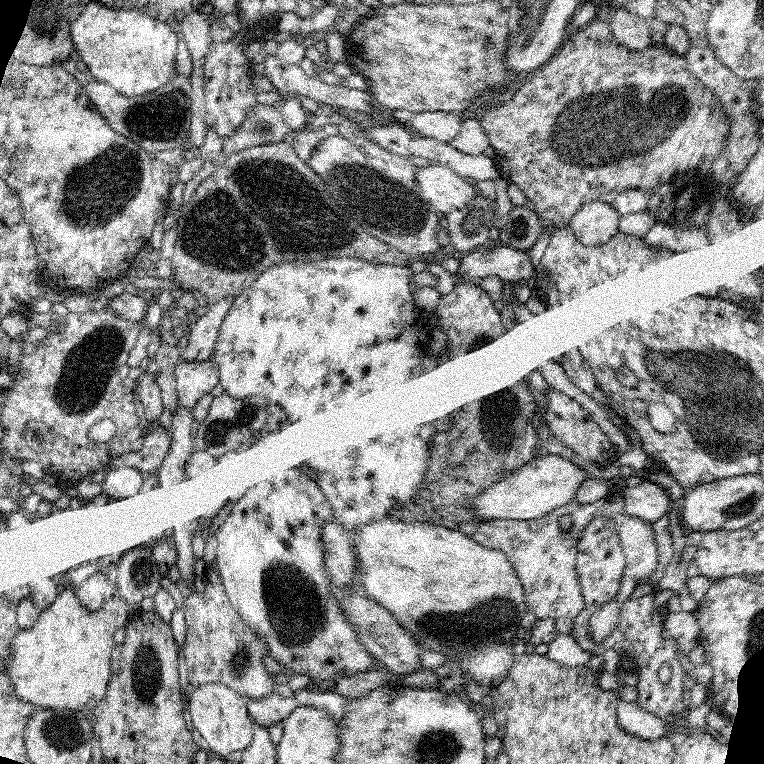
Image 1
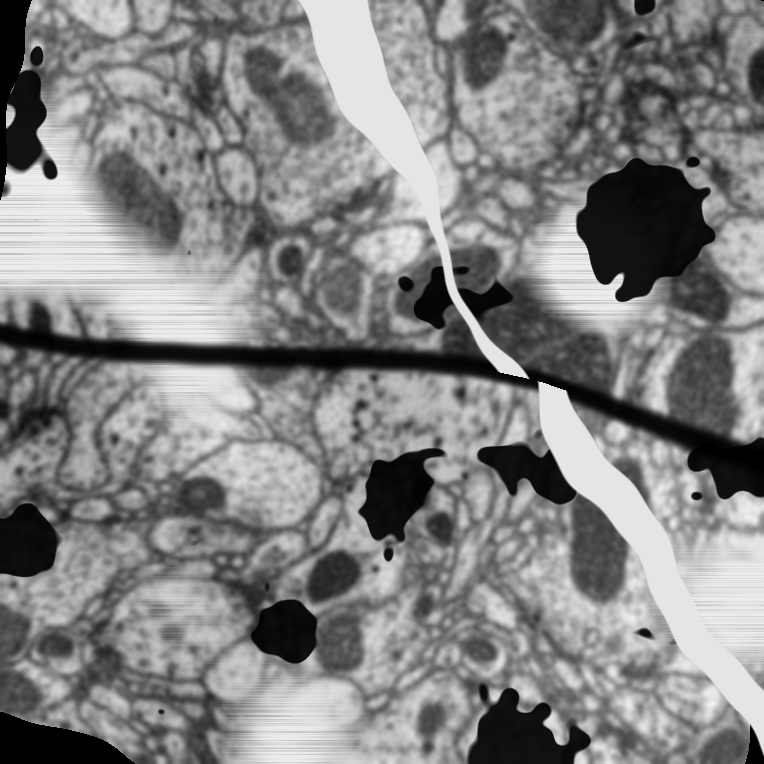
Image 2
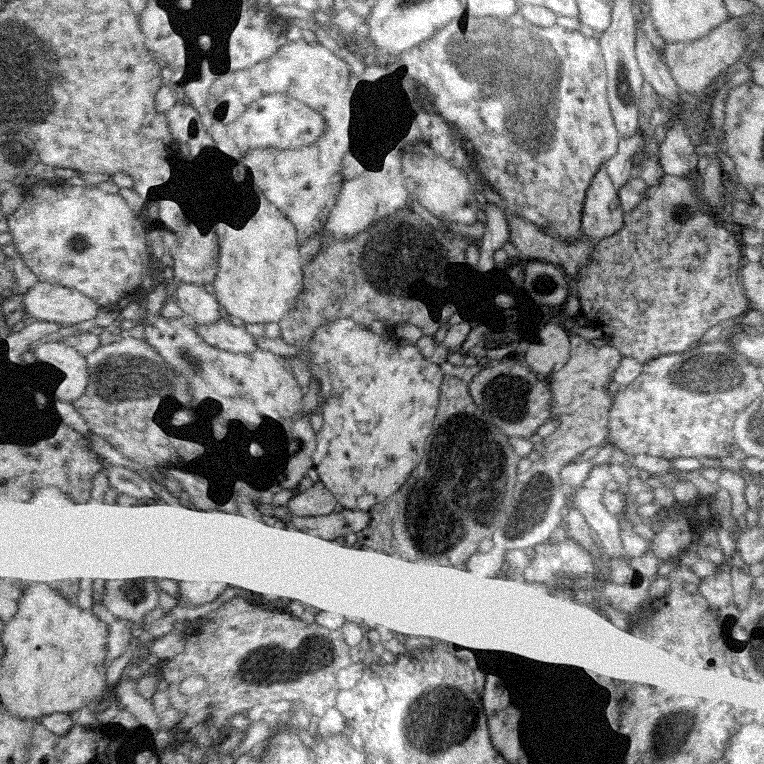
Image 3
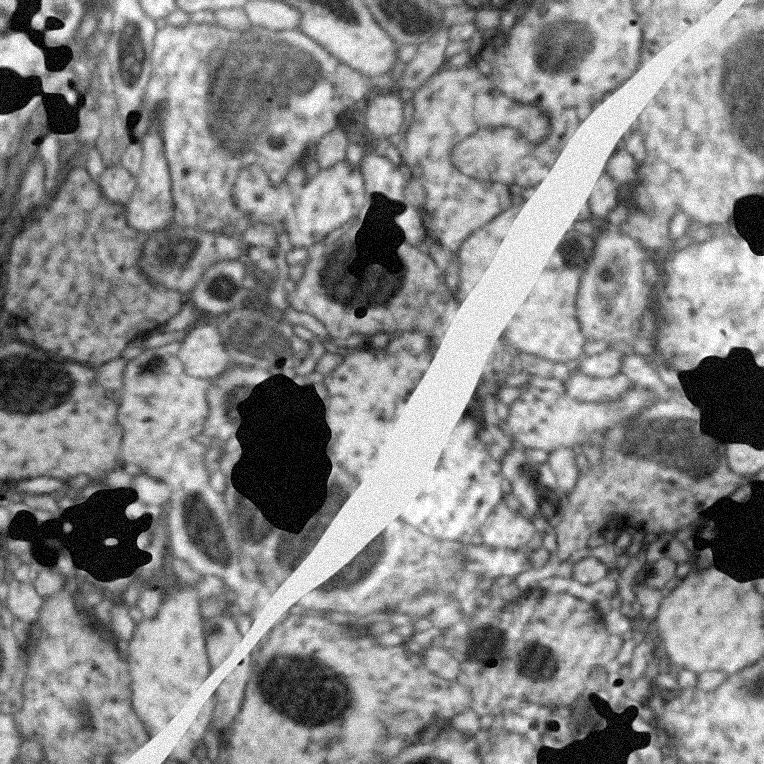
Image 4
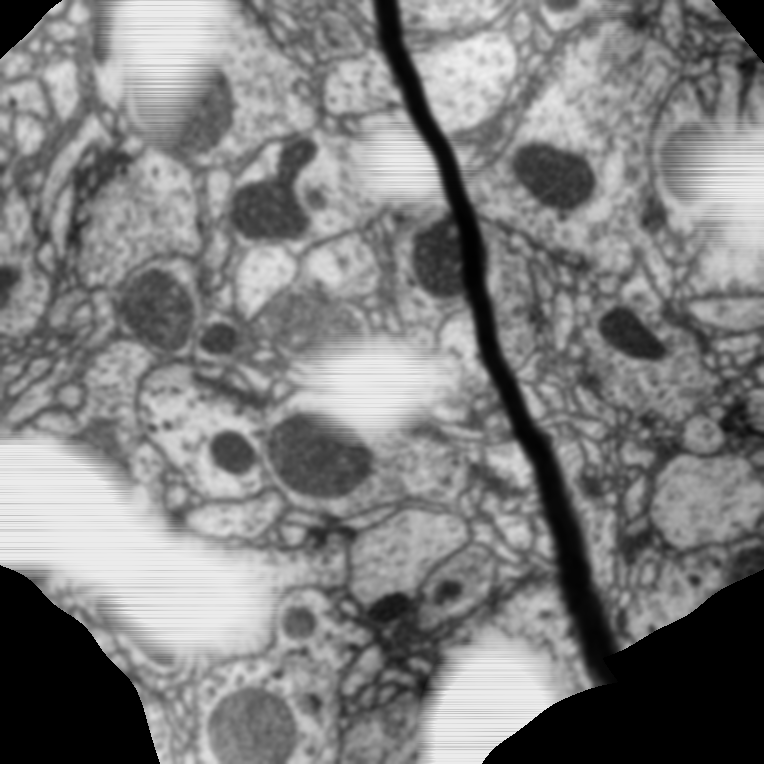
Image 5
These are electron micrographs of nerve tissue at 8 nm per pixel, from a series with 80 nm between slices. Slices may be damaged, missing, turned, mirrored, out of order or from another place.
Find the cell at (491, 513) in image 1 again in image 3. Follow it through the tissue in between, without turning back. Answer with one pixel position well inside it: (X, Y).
(381, 188)

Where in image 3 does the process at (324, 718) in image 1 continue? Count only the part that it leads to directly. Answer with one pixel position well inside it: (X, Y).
(49, 302)

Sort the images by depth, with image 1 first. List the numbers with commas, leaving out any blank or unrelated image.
1, 2, 3, 4, 5

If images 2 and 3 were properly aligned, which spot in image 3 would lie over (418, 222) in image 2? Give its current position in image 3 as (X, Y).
(570, 370)

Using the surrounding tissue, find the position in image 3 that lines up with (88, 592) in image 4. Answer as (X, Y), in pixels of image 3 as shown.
(648, 571)

